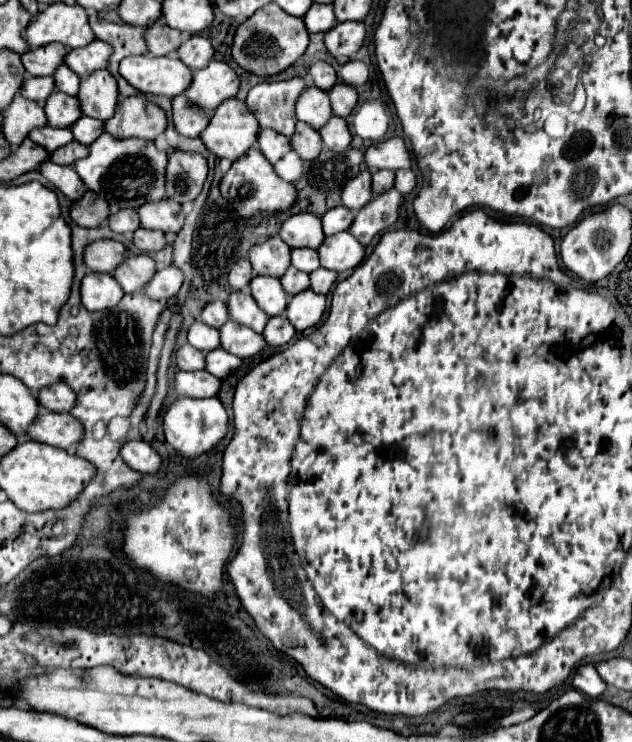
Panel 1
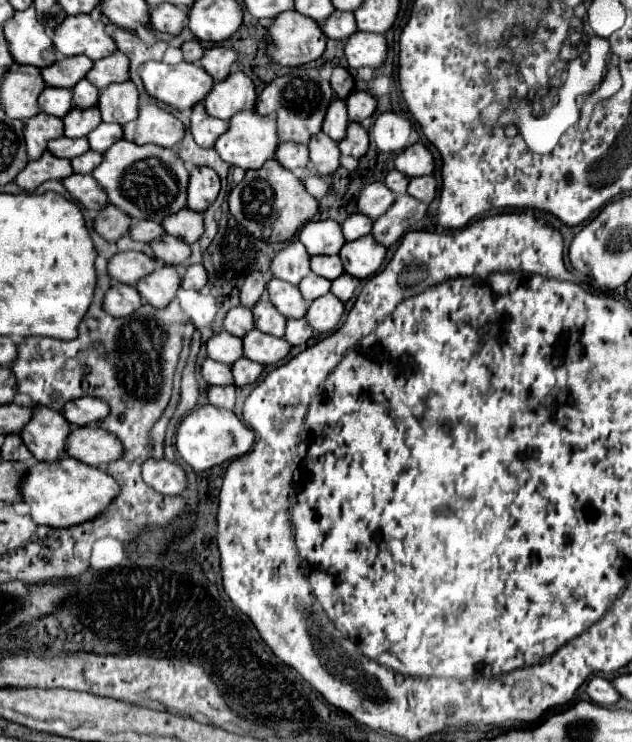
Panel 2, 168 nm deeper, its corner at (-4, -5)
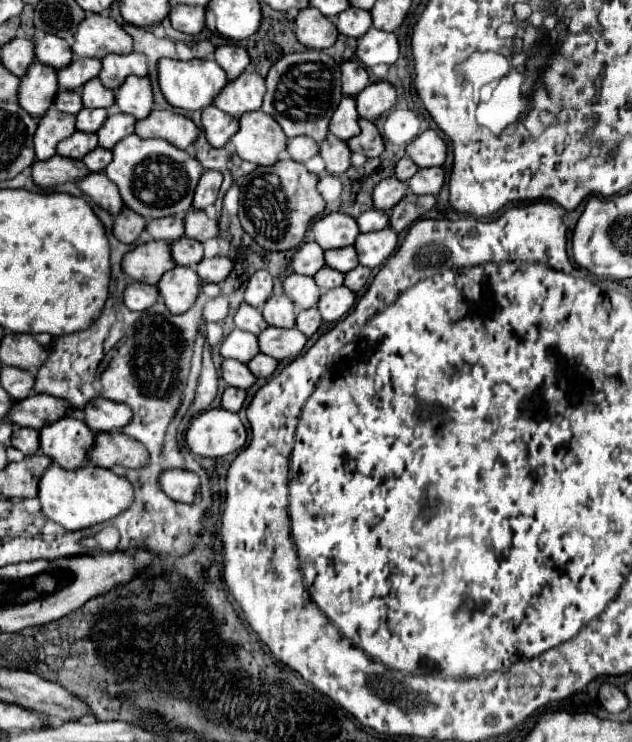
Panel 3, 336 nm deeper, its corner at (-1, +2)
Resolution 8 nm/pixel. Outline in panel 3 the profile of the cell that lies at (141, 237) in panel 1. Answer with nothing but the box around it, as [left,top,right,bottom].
[170,238,202,266]

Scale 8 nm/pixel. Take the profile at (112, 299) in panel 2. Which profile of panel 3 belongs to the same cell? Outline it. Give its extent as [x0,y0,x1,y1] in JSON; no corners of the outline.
[122,282,158,310]

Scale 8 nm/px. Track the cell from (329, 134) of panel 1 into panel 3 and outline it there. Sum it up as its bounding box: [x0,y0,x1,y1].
[348,118,384,156]

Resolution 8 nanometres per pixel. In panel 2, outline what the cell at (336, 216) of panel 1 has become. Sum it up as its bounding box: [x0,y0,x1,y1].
[341,213,373,241]

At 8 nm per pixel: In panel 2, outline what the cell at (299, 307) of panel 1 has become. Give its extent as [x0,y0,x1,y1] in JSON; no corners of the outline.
[305,293,345,333]

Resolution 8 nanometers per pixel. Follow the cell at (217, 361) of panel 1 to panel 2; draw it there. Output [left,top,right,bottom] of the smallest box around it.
[233,357,263,387]

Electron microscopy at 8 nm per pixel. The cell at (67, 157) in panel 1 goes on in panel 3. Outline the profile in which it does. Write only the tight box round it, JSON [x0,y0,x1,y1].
[82,146,112,172]

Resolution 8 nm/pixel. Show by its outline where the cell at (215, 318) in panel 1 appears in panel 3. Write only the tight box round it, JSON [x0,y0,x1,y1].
[234,302,268,336]

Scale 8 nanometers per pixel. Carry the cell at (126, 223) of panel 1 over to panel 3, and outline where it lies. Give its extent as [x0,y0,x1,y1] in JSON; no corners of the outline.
[146,214,184,242]

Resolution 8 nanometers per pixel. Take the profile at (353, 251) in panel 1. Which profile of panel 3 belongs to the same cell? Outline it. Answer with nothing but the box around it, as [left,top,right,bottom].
[354,228,398,268]

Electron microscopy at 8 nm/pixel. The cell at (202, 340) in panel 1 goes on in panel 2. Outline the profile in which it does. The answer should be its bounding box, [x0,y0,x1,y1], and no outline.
[207,331,243,365]

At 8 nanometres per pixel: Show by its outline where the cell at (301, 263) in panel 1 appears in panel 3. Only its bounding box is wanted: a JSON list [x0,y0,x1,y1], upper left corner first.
[324,246,358,272]

